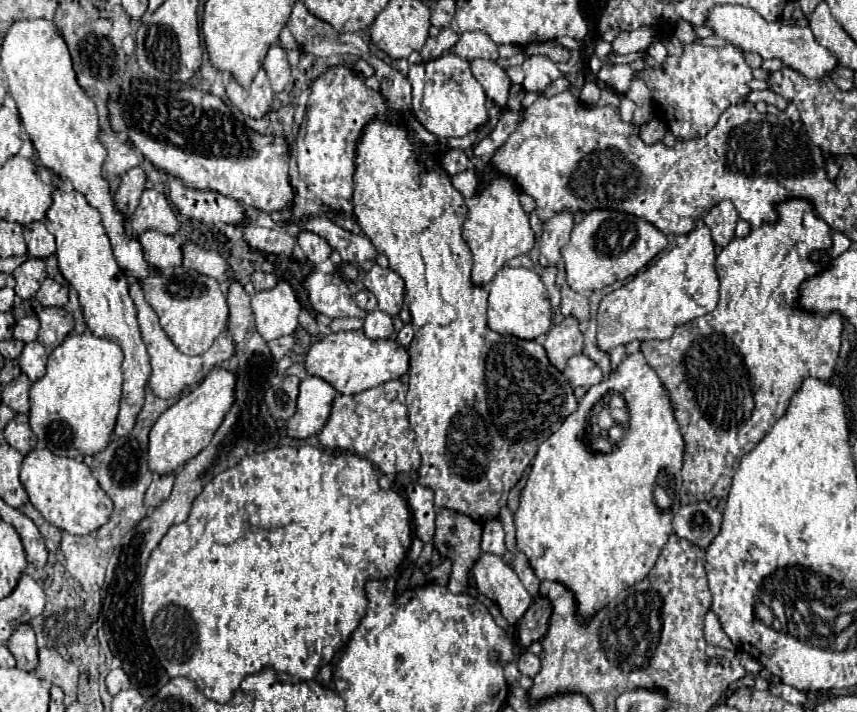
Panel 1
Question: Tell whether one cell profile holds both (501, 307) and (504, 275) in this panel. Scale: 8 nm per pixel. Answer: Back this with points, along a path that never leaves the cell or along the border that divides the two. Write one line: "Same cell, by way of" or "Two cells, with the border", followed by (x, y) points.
Same cell, by way of (500, 291)

